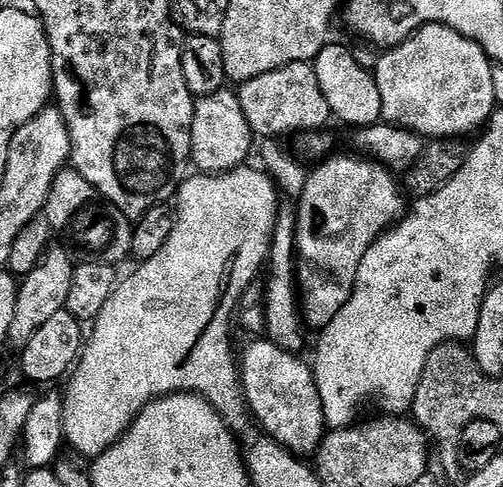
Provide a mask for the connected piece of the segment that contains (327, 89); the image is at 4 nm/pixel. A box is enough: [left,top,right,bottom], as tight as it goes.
[312,41,382,128]

